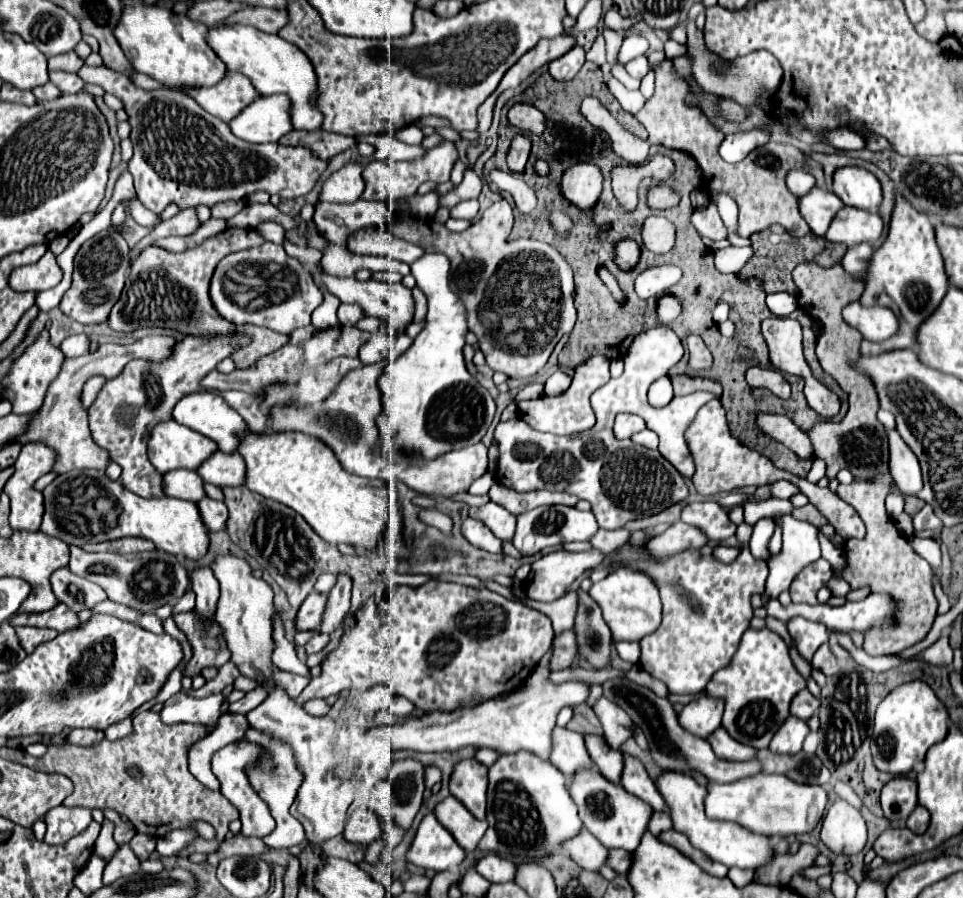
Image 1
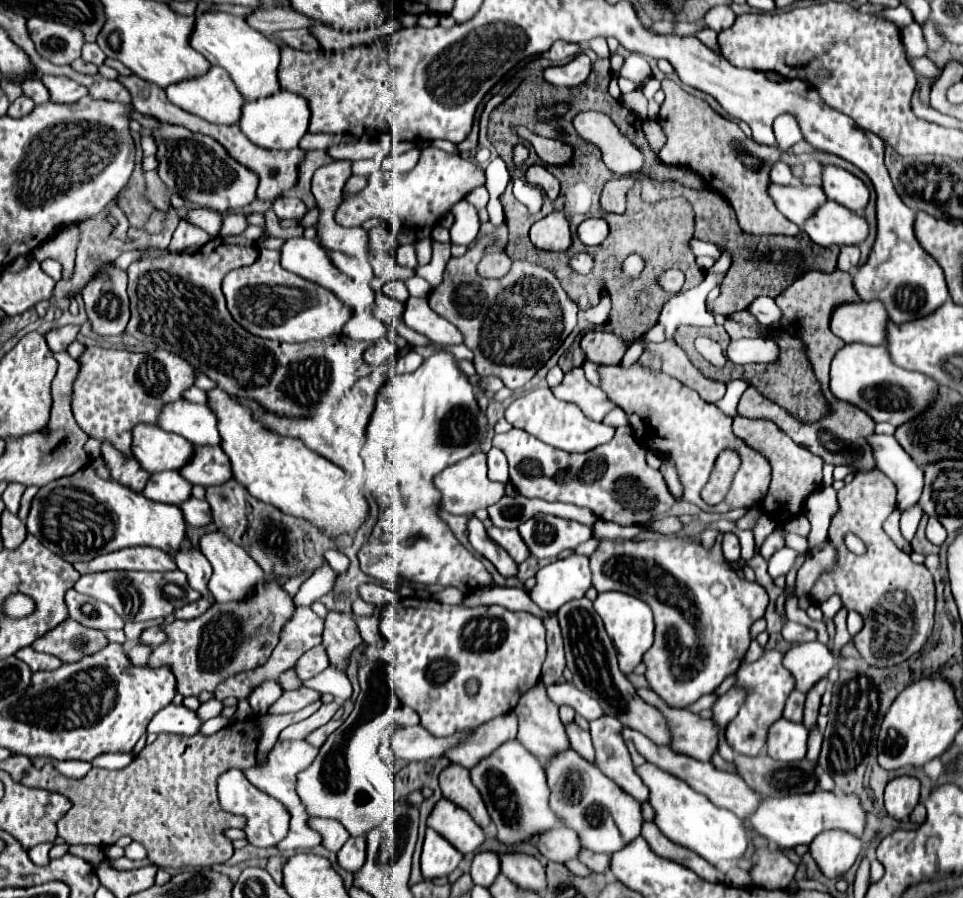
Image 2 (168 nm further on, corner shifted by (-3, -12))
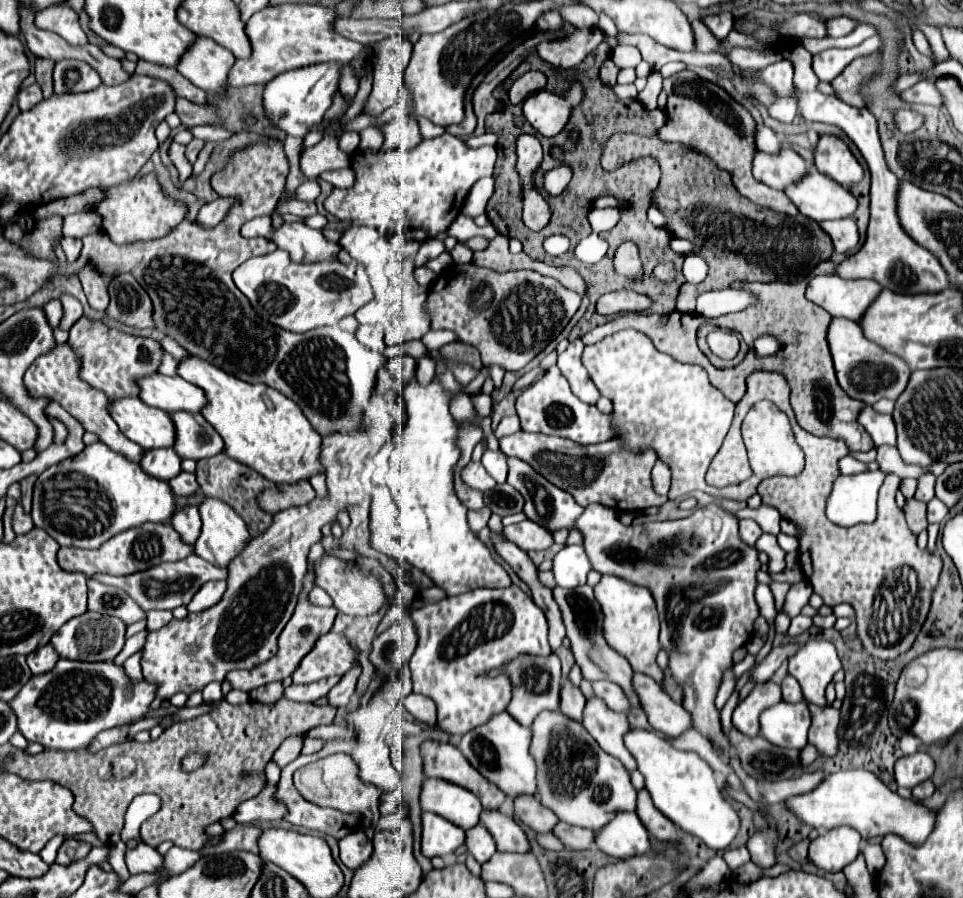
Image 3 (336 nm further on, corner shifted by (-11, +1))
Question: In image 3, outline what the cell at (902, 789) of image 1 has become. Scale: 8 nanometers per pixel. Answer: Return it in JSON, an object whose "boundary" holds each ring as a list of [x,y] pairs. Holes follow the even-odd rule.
{"boundary":[[[916,752],[912,756],[902,756],[894,766],[894,778],[900,788],[914,788],[928,780],[934,774],[934,760],[924,754]]]}

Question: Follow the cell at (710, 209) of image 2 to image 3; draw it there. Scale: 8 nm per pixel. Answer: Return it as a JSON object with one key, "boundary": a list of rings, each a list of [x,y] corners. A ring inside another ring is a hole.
{"boundary":[[[658,134],[644,138],[644,156],[654,156],[660,162],[662,180],[654,192],[654,206],[668,218],[668,230],[700,246],[700,256],[706,258],[710,272],[700,284],[684,284],[678,294],[678,312],[694,314],[694,300],[702,290],[724,290],[732,282],[798,282],[812,268],[822,262],[824,246],[828,244],[828,258],[834,252],[832,238],[820,228],[818,222],[798,214],[794,218],[754,208],[752,202],[742,198],[734,188],[730,174],[722,172],[706,156],[694,150],[682,150],[680,144],[664,142]],[[668,160],[668,162],[666,162]],[[676,160],[676,162],[674,162]],[[686,164],[686,170],[684,170]],[[698,168],[698,170],[696,170]],[[688,172],[688,174],[682,174]],[[688,208],[714,208],[712,214],[688,214]],[[692,218],[698,218],[696,224]]]}

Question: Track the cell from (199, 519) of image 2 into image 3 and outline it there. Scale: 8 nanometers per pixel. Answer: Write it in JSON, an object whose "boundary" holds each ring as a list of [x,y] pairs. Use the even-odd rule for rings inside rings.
{"boundary":[[[180,472],[180,476],[176,476],[172,482],[168,482],[170,484],[170,488],[172,488],[172,492],[176,494],[176,496],[184,496],[184,498],[188,498],[188,496],[192,496],[192,494],[196,494],[198,492],[198,482],[196,482],[196,476],[194,474],[188,474],[188,472]]]}

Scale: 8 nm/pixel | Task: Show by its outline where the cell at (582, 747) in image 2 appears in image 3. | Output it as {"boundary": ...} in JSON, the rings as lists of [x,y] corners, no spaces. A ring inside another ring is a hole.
{"boundary":[[[564,680],[564,692],[560,692],[560,712],[576,722],[582,722],[584,706],[586,706],[586,698],[582,696],[580,688]]]}

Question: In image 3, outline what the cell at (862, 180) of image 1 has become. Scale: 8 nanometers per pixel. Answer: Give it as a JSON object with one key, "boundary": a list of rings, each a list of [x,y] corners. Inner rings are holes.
{"boundary":[[[820,136],[816,146],[816,168],[834,182],[850,188],[864,178],[864,170],[848,146],[836,136]]]}

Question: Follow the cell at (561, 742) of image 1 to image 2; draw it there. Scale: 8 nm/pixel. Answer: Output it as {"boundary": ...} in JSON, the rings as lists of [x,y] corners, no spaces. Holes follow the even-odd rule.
{"boundary":[[[538,681],[532,689],[528,689],[528,693],[524,693],[518,701],[518,705],[514,707],[514,713],[518,715],[518,735],[516,739],[534,755],[540,759],[540,763],[548,763],[548,759],[558,753],[568,749],[568,737],[564,733],[564,725],[558,717],[558,707],[552,705],[552,701],[548,701],[548,693],[546,693],[546,685],[542,681]]]}

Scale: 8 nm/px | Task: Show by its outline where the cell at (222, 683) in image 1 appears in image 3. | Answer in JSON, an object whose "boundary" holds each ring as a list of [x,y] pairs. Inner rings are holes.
{"boundary":[[[310,550],[310,554],[308,554],[308,576],[306,576],[304,588],[302,588],[302,592],[300,592],[300,596],[298,596],[296,612],[294,612],[292,618],[288,620],[286,628],[282,630],[280,640],[278,640],[278,642],[282,642],[282,648],[278,648],[278,652],[276,652],[276,656],[272,656],[272,660],[260,664],[260,668],[252,668],[252,670],[232,670],[232,672],[228,672],[226,680],[232,684],[232,688],[244,690],[244,692],[252,692],[252,690],[258,688],[258,686],[264,686],[264,684],[270,684],[270,682],[284,680],[284,678],[292,676],[292,672],[298,668],[300,660],[312,650],[314,642],[316,642],[322,634],[330,632],[330,628],[332,628],[332,624],[334,624],[334,618],[336,618],[336,614],[338,614],[336,608],[334,608],[334,606],[330,606],[330,608],[320,608],[320,606],[314,606],[314,604],[308,600],[310,590],[316,586],[316,584],[314,584],[314,568],[316,568],[316,550]]]}

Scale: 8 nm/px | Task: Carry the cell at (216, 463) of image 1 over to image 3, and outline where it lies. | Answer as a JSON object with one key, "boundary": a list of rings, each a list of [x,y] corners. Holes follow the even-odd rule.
{"boundary":[[[172,414],[176,424],[174,450],[180,458],[204,460],[224,450],[224,440],[202,414]]]}

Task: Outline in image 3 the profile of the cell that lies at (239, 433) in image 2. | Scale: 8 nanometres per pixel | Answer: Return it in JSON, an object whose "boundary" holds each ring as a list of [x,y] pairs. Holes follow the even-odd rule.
{"boundary":[[[194,356],[180,362],[178,374],[206,392],[210,406],[202,414],[222,436],[226,454],[236,462],[250,466],[274,484],[296,484],[310,480],[318,472],[326,472],[320,460],[320,434],[308,424],[306,416],[290,398],[266,384],[248,384]]]}

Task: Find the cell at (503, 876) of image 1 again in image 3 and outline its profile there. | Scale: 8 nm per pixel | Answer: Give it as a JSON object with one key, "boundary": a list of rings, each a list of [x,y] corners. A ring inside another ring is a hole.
{"boundary":[[[478,824],[478,828],[470,828],[466,832],[466,846],[468,846],[468,852],[480,862],[488,862],[494,852],[496,852],[496,844],[494,844],[494,838],[490,836],[490,832]]]}

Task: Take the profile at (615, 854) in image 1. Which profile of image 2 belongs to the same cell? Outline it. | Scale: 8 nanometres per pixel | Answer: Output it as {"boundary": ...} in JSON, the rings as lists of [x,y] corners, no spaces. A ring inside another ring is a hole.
{"boundary":[[[580,849],[580,859],[590,871],[596,871],[596,873],[604,873],[608,869],[608,863],[610,863],[610,855],[604,855],[604,853],[592,853],[592,851],[586,851],[586,849]]]}

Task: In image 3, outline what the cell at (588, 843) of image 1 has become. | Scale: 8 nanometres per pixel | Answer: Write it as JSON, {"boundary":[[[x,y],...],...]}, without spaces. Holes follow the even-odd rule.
{"boundary":[[[520,796],[520,800],[514,802],[514,810],[516,816],[538,834],[552,834],[558,824],[556,814],[542,806],[542,802],[534,796]]]}

